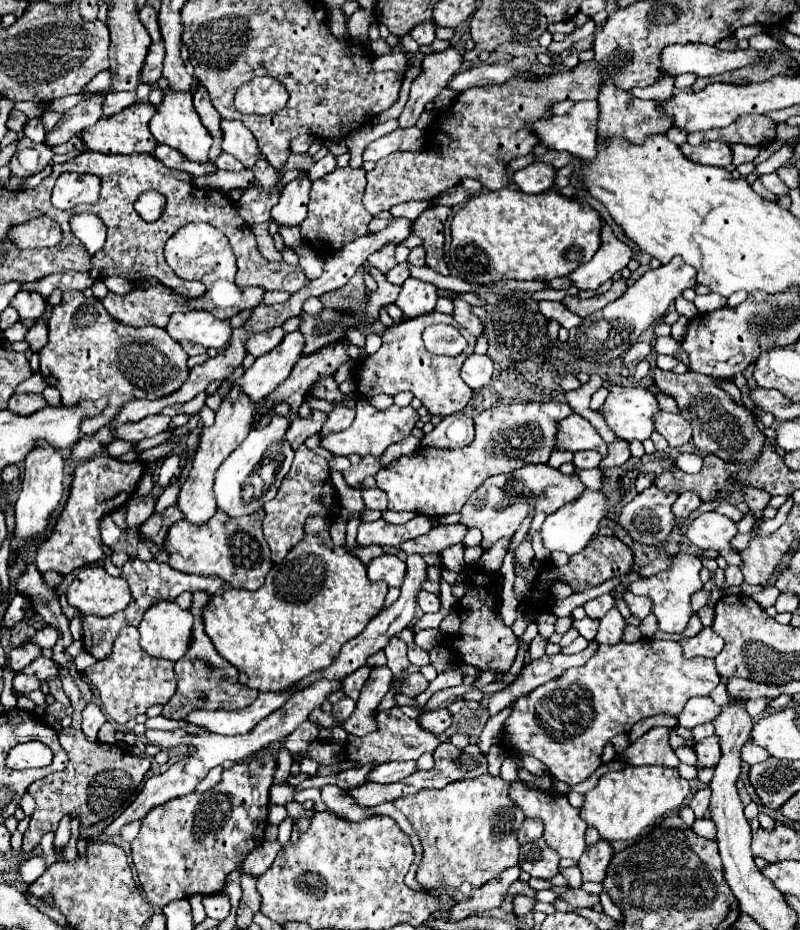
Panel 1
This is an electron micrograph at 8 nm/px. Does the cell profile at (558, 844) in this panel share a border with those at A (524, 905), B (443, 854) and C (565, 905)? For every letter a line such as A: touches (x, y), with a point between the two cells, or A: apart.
A: apart
B: touches (514, 802)
C: apart

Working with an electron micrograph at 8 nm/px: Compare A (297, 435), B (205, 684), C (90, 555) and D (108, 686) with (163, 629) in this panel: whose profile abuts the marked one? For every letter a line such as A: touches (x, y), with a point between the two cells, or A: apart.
A: apart
B: touches (191, 635)
C: apart
D: touches (149, 653)

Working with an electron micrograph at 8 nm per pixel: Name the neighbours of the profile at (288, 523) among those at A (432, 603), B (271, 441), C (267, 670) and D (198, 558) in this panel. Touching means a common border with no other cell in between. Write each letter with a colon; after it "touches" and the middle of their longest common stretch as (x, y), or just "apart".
A: apart
B: touches (281, 481)
C: touches (303, 535)
D: touches (264, 536)

